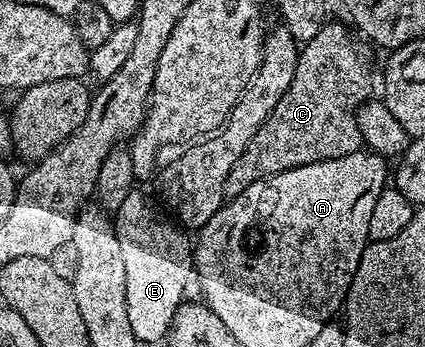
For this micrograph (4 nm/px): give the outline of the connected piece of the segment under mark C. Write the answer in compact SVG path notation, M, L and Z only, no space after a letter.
M332 22L323 24L320 32L299 49L296 76L292 76L288 92L280 96L280 104L276 104L268 120L260 124L260 132L252 136L228 176L226 185L231 191L248 188L257 178L363 149L356 112L371 97L370 70L345 28Z

